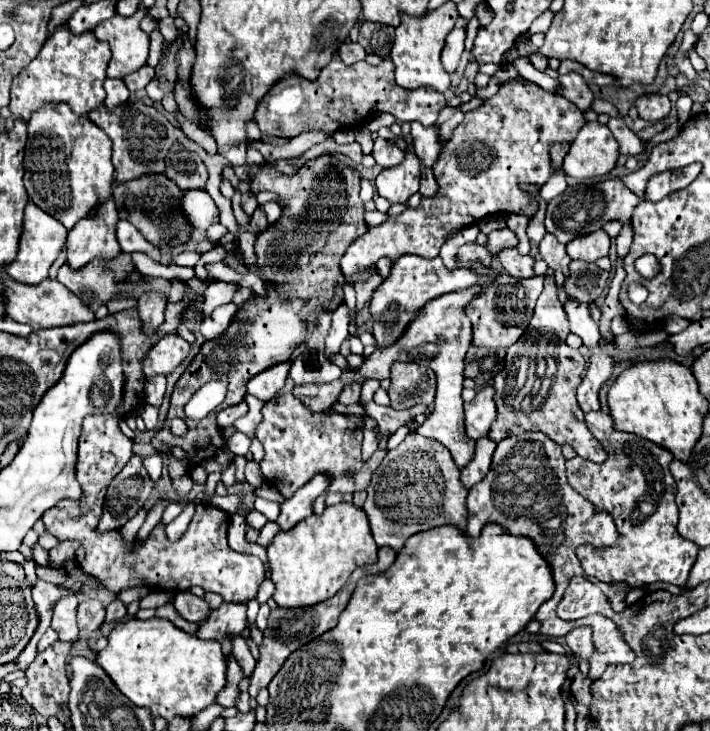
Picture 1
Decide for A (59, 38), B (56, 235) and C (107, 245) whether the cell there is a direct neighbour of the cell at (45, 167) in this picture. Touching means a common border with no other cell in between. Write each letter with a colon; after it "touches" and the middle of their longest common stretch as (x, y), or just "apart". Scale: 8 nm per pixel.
A: touches (58, 102)
B: touches (49, 214)
C: touches (90, 211)

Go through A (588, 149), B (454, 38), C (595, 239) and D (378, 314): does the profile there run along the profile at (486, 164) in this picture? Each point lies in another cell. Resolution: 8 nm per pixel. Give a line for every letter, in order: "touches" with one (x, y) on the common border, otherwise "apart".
A: touches (578, 131)
B: apart
C: apart
D: touches (416, 254)

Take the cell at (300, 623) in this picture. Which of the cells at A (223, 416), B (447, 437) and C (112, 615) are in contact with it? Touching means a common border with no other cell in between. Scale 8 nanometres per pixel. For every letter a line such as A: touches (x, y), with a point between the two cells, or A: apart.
A: apart
B: apart
C: apart

